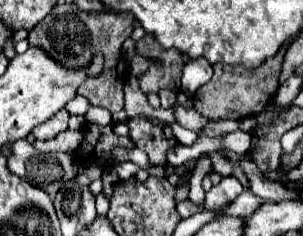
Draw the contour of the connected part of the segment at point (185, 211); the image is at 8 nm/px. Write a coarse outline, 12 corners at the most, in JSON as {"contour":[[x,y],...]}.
{"contour":[[190,199],[178,203],[180,217],[202,211],[204,205],[194,205]]}

